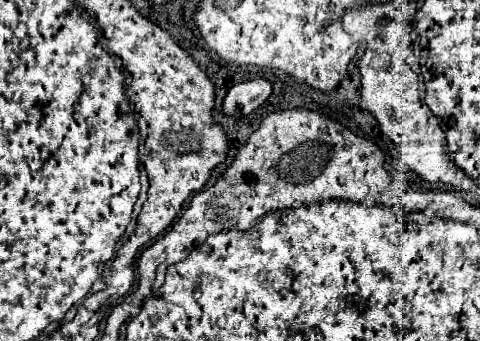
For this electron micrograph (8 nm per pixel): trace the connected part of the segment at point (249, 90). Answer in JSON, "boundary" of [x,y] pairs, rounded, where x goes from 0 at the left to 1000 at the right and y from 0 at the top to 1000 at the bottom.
{"boundary":[[[554,229],[500,240],[500,246],[488,246],[479,270],[471,276],[463,323],[467,334],[488,340],[488,346],[517,340],[538,311],[546,311],[563,276],[567,276],[567,246]]]}

